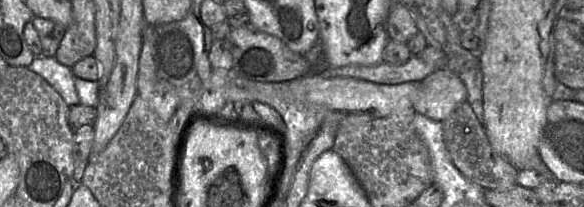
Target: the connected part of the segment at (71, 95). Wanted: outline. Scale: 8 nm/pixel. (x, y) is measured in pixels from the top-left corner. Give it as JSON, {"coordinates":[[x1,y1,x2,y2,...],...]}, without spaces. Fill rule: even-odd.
{"coordinates":[[36,57,29,68,42,76,69,107,80,104,75,87,76,76,70,67,61,64,55,57]]}

